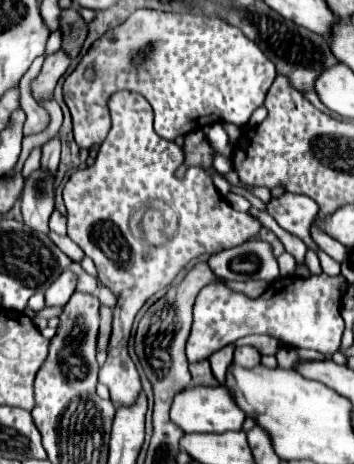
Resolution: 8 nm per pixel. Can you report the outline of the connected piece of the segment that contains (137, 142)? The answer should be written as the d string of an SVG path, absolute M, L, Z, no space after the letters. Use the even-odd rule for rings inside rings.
M114 94L110 98L110 114L112 130L100 146L96 162L70 176L64 186L64 204L68 208L68 236L94 260L98 280L118 298L108 342L108 360L100 368L98 380L110 388L110 398L116 406L132 406L142 390L140 376L128 354L128 338L136 312L146 298L170 286L186 262L254 238L260 224L250 214L234 210L202 168L188 166L182 182L174 178L176 168L184 162L184 150L154 132L152 106L140 94ZM152 200L164 200L178 214L178 230L162 246L150 246L134 238L128 226L130 214Z

